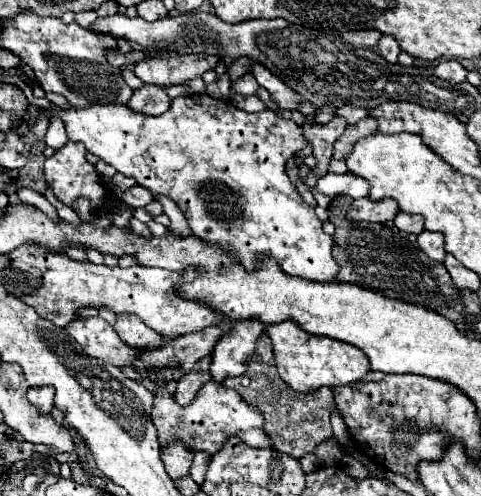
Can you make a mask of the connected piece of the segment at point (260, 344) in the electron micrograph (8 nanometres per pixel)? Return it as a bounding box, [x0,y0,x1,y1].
[223,334,335,458]

